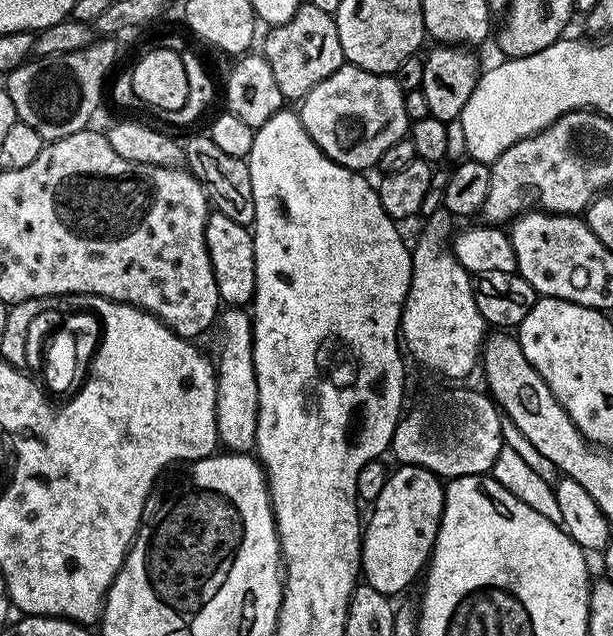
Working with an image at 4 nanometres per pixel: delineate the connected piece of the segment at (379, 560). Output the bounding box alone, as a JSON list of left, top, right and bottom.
[360,465,444,597]

